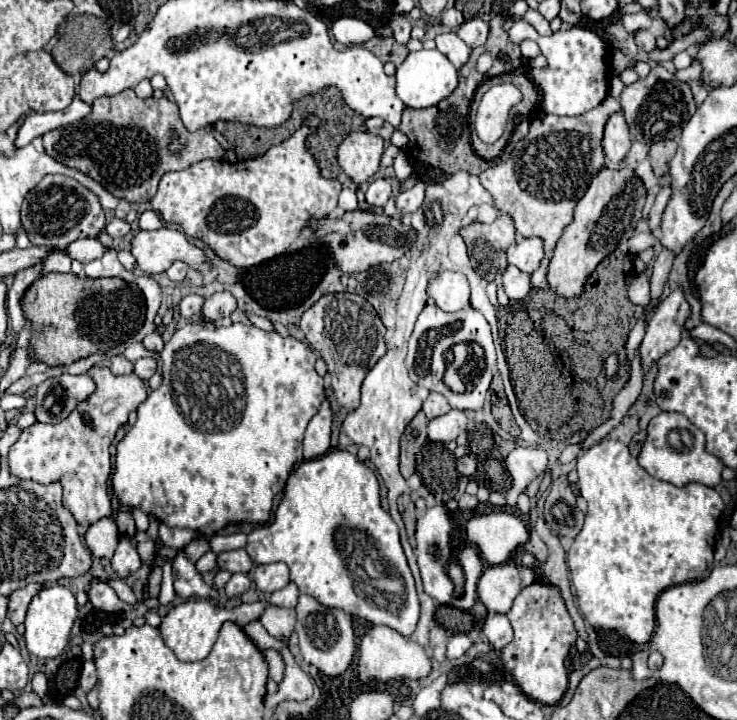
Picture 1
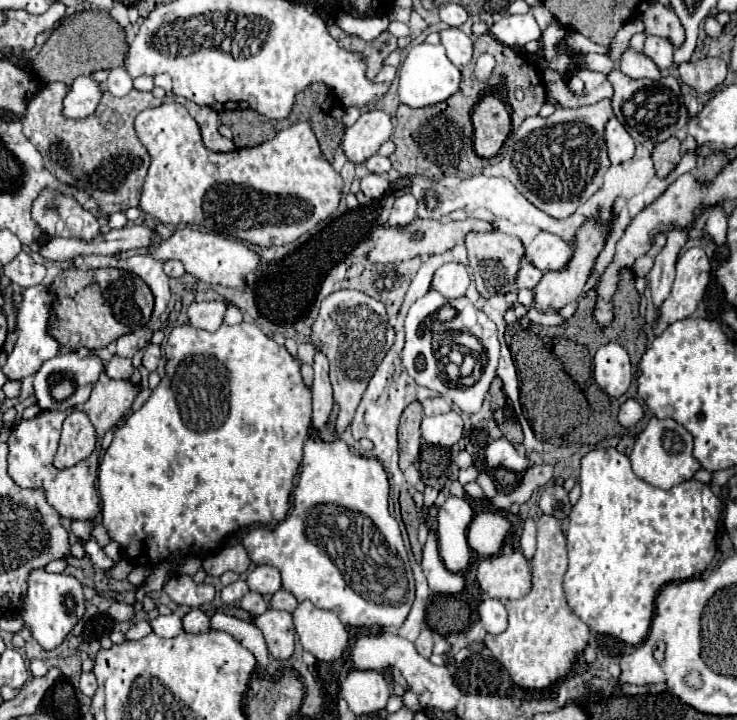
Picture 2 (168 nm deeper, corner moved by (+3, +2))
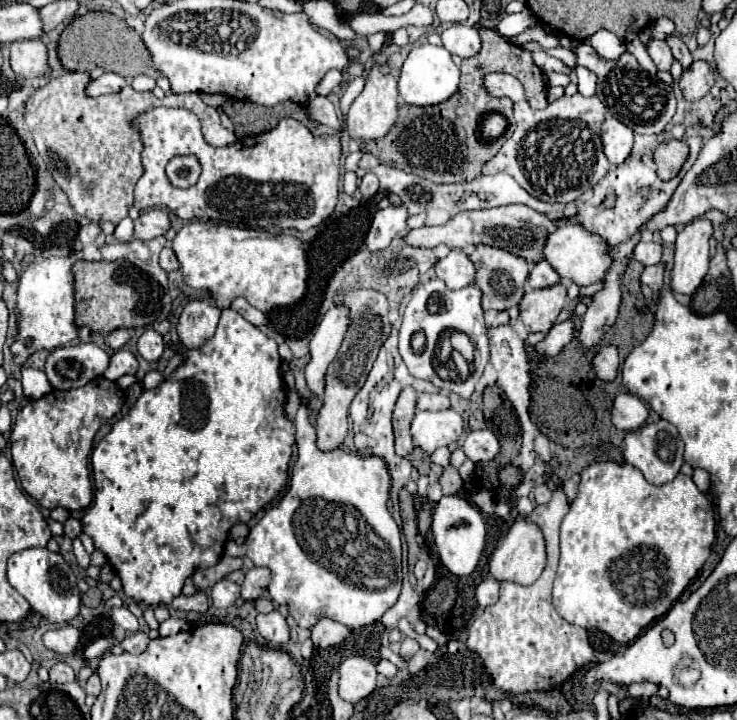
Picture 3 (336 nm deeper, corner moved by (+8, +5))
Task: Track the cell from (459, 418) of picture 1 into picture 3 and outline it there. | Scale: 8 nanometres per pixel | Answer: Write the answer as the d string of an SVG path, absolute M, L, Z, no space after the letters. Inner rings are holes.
M453 409L417 411L411 423L413 445L427 453L455 443L463 433L463 417Z

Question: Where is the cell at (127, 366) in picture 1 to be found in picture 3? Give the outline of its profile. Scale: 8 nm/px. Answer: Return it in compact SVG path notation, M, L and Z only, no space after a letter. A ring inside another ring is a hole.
M119 349L119 351L115 351L111 355L111 363L109 363L107 371L105 371L105 379L117 381L123 375L135 375L137 367L139 367L137 357L127 349Z

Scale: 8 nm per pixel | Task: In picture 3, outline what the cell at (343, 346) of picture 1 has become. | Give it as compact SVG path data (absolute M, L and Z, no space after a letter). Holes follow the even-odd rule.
M361 289L361 291L341 291L335 299L335 303L343 303L349 307L351 311L351 327L343 339L343 345L337 353L337 357L333 359L333 363L327 369L327 387L325 387L325 395L323 395L323 407L317 415L317 447L321 451L333 451L337 449L347 435L349 423L347 423L347 415L349 415L349 405L353 401L353 397L357 395L357 391L361 389L361 385L365 383L375 357L379 353L379 347L385 343L385 339L389 337L391 325L387 319L389 313L389 301L383 293L377 293L373 289Z

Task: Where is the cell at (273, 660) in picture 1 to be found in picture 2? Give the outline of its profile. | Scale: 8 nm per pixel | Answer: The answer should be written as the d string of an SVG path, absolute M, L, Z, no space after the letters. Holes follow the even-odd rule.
M268 608L256 618L256 626L262 630L268 652L274 660L288 660L294 652L294 624L292 614Z

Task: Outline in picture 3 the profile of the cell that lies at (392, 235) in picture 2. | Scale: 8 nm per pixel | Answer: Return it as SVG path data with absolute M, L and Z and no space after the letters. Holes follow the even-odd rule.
M505 205L495 209L481 209L481 211L465 211L451 217L441 227L419 227L413 229L405 241L413 247L437 247L441 243L455 247L455 249L469 249L477 245L493 245L497 249L505 249L517 257L527 259L527 263L535 265L543 259L545 237L557 229L557 221L545 213L537 213L527 205Z

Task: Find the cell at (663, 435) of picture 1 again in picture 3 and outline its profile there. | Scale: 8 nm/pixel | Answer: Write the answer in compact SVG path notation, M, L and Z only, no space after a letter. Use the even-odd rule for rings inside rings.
M661 419L657 423L649 423L635 431L629 431L623 439L623 457L625 457L625 463L637 467L649 483L663 485L673 481L673 477L679 473L683 465L683 441L677 433L677 427Z

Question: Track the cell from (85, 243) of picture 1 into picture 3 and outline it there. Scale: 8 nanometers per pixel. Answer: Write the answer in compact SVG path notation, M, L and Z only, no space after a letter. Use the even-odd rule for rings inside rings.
M151 209L141 213L141 217L135 221L135 239L155 239L159 235L165 235L171 227L169 213L165 209Z

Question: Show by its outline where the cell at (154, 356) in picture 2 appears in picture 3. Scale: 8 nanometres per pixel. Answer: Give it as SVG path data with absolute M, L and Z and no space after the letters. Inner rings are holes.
M147 329L137 341L137 351L147 361L157 361L161 357L163 349L165 349L165 341L155 329Z

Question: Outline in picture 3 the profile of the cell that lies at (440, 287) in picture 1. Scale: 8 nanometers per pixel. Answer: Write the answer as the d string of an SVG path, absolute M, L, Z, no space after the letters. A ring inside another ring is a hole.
M453 249L445 259L441 259L435 265L435 273L437 273L437 277L441 277L445 281L445 285L449 289L461 289L461 287L467 287L473 283L475 265L467 257L465 251Z

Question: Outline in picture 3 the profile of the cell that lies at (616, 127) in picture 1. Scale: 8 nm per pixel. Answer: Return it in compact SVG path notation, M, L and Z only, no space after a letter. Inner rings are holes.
M607 117L601 127L601 141L605 155L611 165L621 165L633 147L633 131L617 121L615 117Z

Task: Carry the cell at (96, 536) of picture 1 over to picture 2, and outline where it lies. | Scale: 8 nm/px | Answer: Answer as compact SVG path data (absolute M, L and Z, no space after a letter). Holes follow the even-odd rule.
M76 520L76 522L72 522L72 532L74 532L74 536L80 538L82 542L90 540L92 528L94 528L94 524L92 524L90 520Z

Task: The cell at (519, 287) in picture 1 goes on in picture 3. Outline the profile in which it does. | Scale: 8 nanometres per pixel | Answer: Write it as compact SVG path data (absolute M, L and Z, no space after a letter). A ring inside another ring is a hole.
M539 261L539 263L533 267L527 283L529 283L531 289L545 289L545 287L549 287L549 285L557 285L557 281L561 281L559 273L557 273L547 261Z

